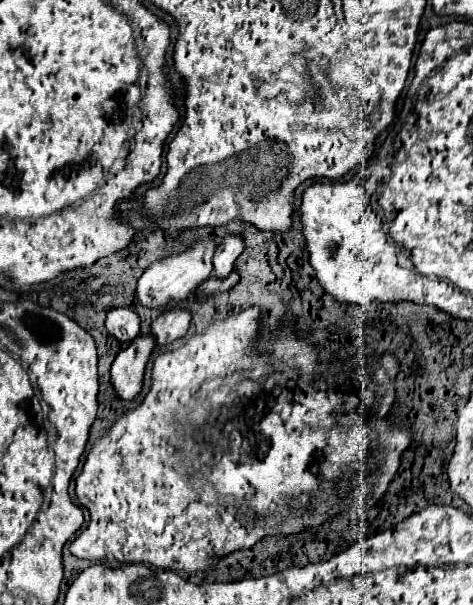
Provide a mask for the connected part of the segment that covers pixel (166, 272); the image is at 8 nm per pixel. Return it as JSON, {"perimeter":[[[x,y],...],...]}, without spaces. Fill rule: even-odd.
{"perimeter":[[[204,238],[196,242],[190,250],[178,254],[178,256],[168,256],[160,262],[154,262],[138,280],[136,286],[136,296],[138,302],[144,308],[162,308],[180,300],[186,300],[204,280],[212,276],[212,254],[214,254],[214,242],[210,238]]]}

